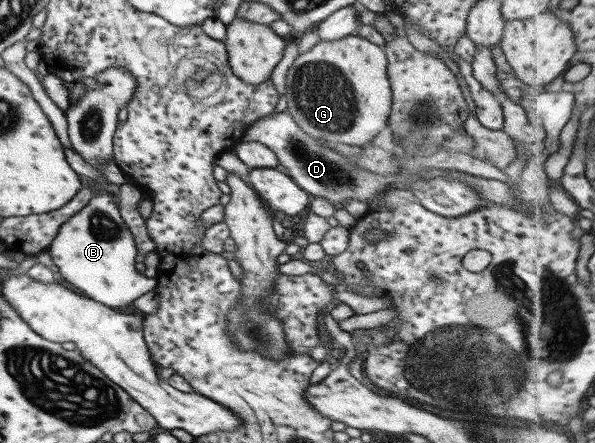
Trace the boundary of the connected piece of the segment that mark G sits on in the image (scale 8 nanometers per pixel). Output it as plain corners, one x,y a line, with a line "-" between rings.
359,34
319,41
310,50
300,54
288,70
285,85
288,105
285,111
301,126
305,134
317,140
325,140
331,145
346,144
361,148
370,145
373,138
388,127
391,114
392,90
387,67
384,49

